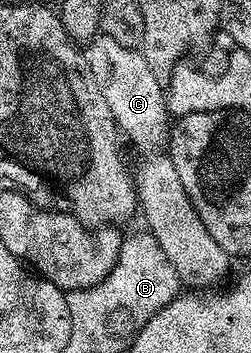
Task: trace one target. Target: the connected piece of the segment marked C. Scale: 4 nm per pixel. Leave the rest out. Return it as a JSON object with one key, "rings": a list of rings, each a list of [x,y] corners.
{"rings":[[[99,34],[88,43],[86,60],[111,109],[118,129],[139,146],[164,145],[171,130],[168,97],[157,78],[158,71],[148,65],[140,49],[120,45],[115,38]]]}

